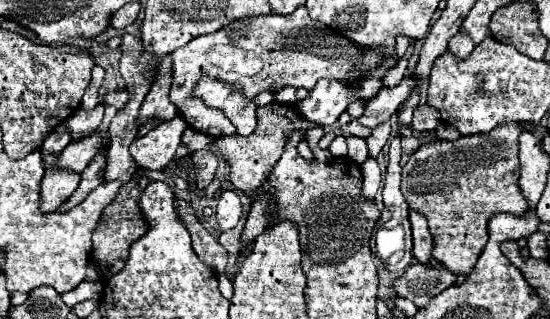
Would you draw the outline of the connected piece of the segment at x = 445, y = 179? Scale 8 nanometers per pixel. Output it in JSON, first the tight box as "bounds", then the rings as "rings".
{"bounds":[401,122,527,276],"rings":[[[519,122],[515,124],[499,124],[487,134],[471,134],[461,136],[457,140],[437,140],[429,144],[421,144],[417,152],[409,156],[409,162],[403,166],[403,182],[401,192],[409,204],[409,208],[419,210],[429,220],[429,230],[433,236],[433,252],[431,256],[445,264],[455,274],[469,276],[475,268],[475,262],[487,244],[487,222],[493,214],[509,212],[523,214],[527,210],[527,200],[519,192],[519,136],[523,128]]]}

